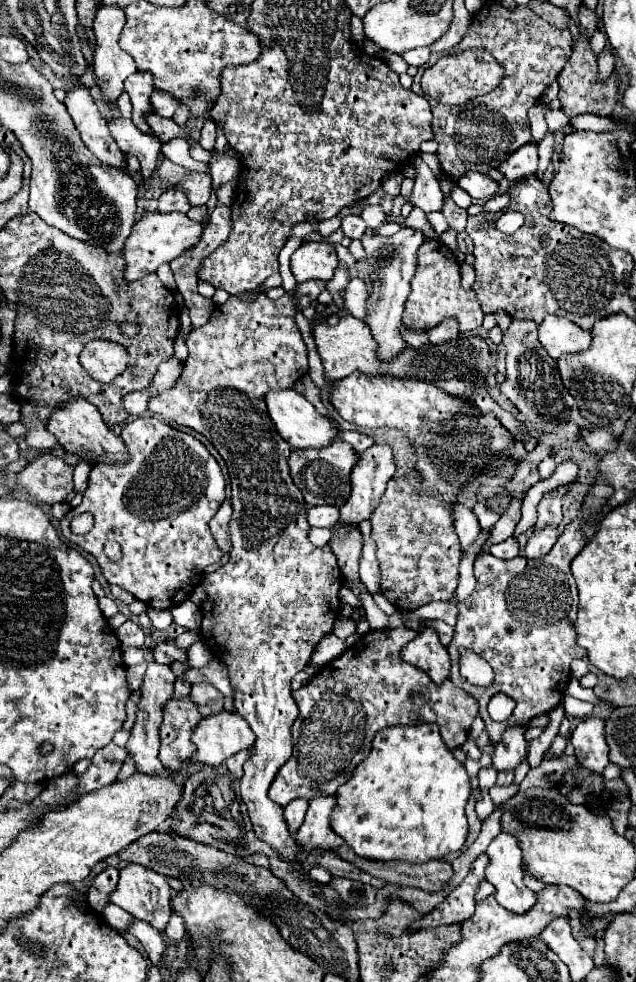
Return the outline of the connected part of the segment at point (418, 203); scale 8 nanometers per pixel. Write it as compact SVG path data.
M419 155L413 157L413 165L417 169L417 177L415 177L415 189L411 193L411 199L407 199L409 203L413 203L415 207L421 207L425 213L429 211L439 211L443 205L443 193L439 189L439 181L433 175L433 171L421 161Z

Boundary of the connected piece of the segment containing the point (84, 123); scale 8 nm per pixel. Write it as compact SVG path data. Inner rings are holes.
M77 83L73 89L69 89L65 107L73 117L83 143L101 159L101 163L117 169L127 169L123 153L119 151L115 139L111 139L105 117L99 113L99 107L91 97L91 87Z

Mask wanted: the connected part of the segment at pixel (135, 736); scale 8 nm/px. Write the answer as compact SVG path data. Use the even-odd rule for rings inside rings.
M157 661L147 663L147 673L145 673L143 685L141 685L141 699L137 703L137 721L135 721L135 725L131 729L131 737L127 741L127 751L133 755L133 759L137 763L137 771L147 773L147 775L165 773L163 765L157 757L157 753L159 753L159 721L161 721L163 703L173 695L173 683L175 683L175 675L169 665L157 663Z

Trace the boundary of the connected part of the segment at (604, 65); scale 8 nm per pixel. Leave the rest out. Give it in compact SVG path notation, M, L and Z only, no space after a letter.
M605 49L605 51L599 55L599 79L607 81L609 75L613 73L613 69L615 69L615 57L611 55L611 51Z

